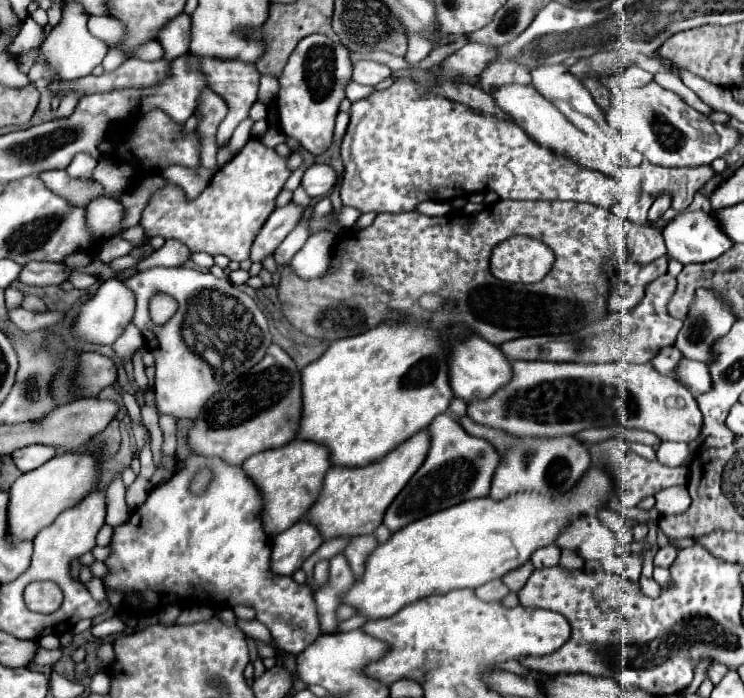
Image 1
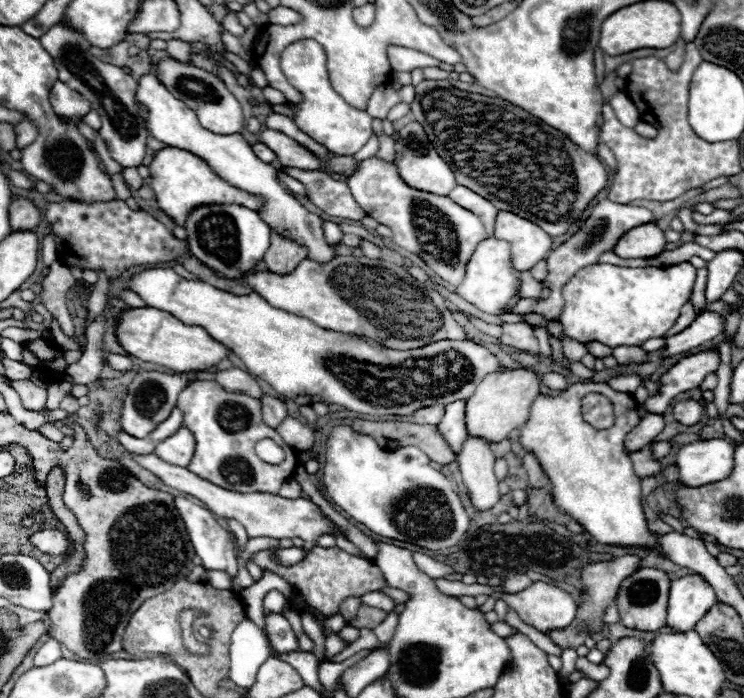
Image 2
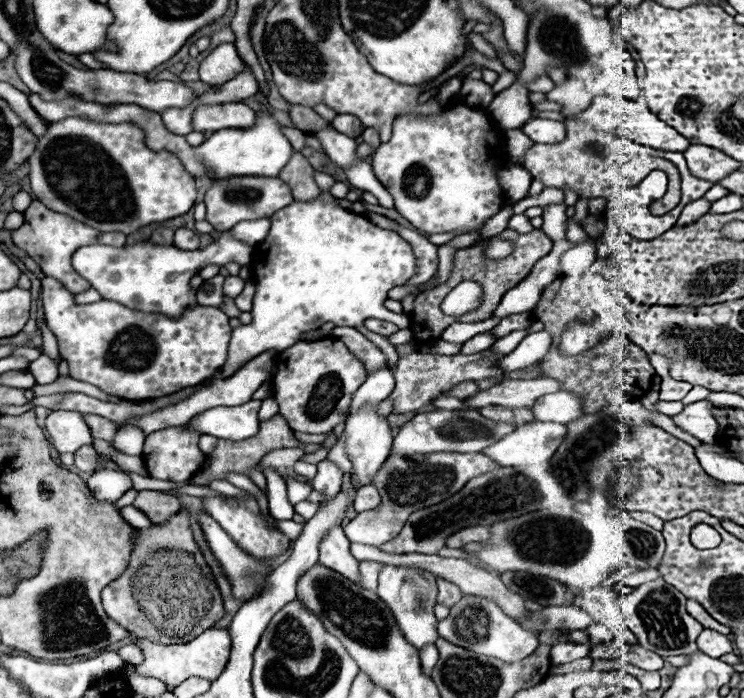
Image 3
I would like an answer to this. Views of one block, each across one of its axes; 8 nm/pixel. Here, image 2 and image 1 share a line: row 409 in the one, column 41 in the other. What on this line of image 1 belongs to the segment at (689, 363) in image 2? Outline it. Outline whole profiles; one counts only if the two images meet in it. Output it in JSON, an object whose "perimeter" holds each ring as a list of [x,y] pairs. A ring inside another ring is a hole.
{"perimeter":[[[36,644],[36,654],[34,654],[34,658],[32,658],[30,664],[46,666],[46,664],[54,664],[58,658],[60,658],[60,650],[46,650],[40,644]]]}

